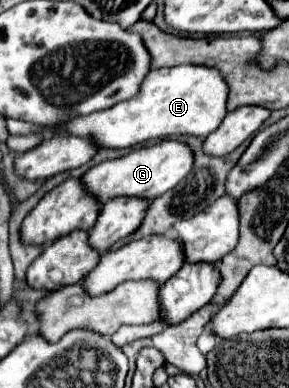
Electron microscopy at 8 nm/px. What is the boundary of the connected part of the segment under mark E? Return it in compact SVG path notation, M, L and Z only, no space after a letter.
M197 64L157 68L145 78L139 98L119 102L117 106L93 112L89 116L77 116L61 126L71 134L91 136L101 148L129 148L147 140L177 138L183 134L205 138L217 130L225 118L227 94L229 86L217 68L213 70L211 66Z

